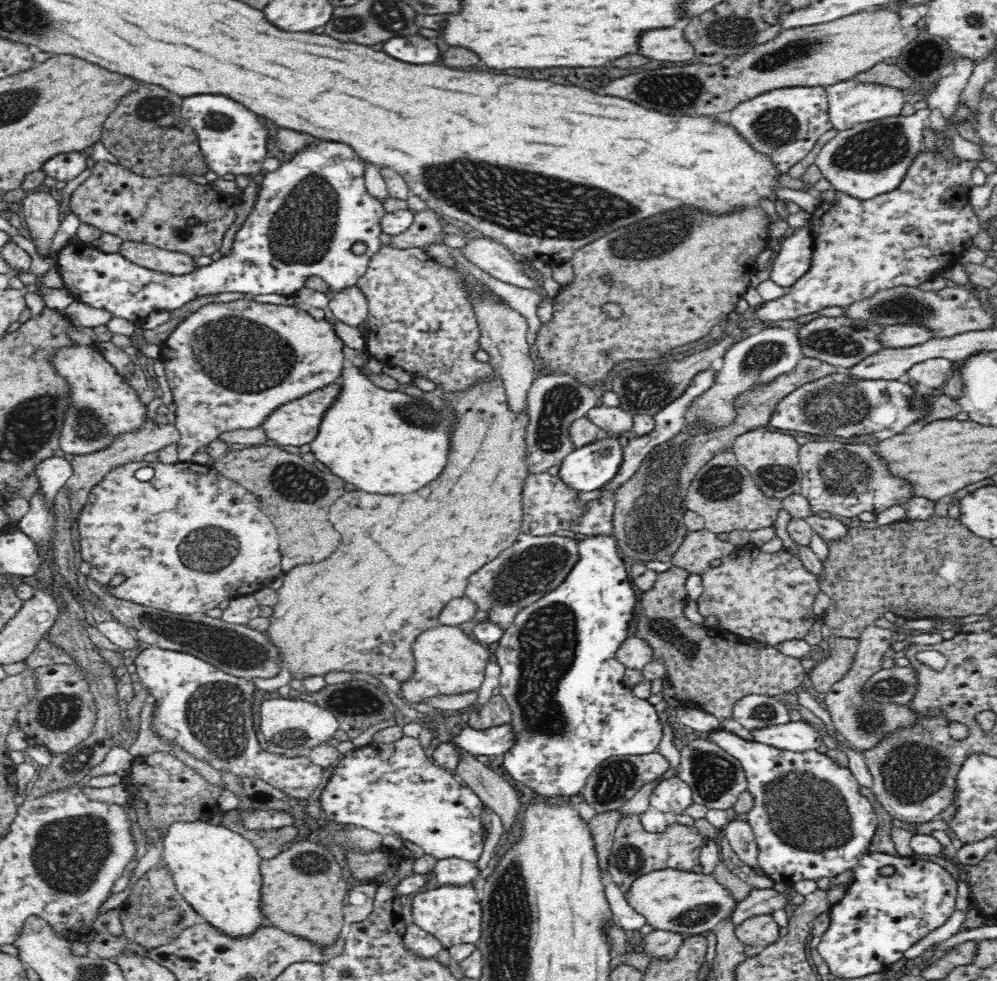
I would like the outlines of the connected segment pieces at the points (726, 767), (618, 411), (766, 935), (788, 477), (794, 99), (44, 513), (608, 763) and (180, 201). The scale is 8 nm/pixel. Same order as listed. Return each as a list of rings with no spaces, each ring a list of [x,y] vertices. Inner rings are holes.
[[[696,735],[689,741],[690,744],[680,750],[679,777],[690,785],[694,802],[710,810],[726,811],[733,808],[739,794],[747,789],[746,773],[742,764],[705,735]]]
[[[597,404],[585,412],[585,417],[602,430],[613,434],[631,434],[633,415],[622,408]]]
[[[771,914],[751,916],[735,926],[736,938],[745,945],[765,947],[775,943],[780,927]]]
[[[756,427],[736,437],[731,448],[738,462],[750,471],[750,475],[766,496],[783,499],[791,494],[799,493],[801,489],[798,468],[801,446],[794,439],[785,432],[772,432],[764,427]]]
[[[791,86],[766,91],[736,105],[728,120],[756,150],[772,155],[772,161],[782,174],[812,150],[821,134],[833,128],[828,95],[821,86]]]
[[[38,490],[29,500],[28,512],[17,522],[16,529],[27,534],[35,543],[53,544],[54,523],[55,507],[47,510]]]
[[[658,751],[644,754],[638,757],[614,756],[603,761],[587,778],[586,784],[581,790],[583,800],[592,806],[596,813],[604,813],[609,810],[620,809],[627,800],[630,800],[645,784],[661,777],[670,764]]]
[[[98,162],[95,164],[91,175],[87,180],[80,184],[76,190],[74,190],[71,198],[71,212],[79,217],[79,220],[83,224],[94,226],[104,233],[116,235],[122,241],[132,240],[134,242],[142,242],[150,244],[151,246],[166,249],[174,252],[181,252],[182,254],[188,254],[192,258],[200,258],[202,255],[212,255],[214,252],[218,252],[225,238],[225,233],[230,229],[230,226],[236,219],[236,210],[239,199],[235,198],[232,194],[225,194],[218,192],[212,187],[212,183],[208,181],[206,184],[196,183],[190,179],[187,175],[164,175],[156,178],[146,178],[142,175],[134,174],[130,170],[126,170],[119,163],[112,164],[108,162]]]

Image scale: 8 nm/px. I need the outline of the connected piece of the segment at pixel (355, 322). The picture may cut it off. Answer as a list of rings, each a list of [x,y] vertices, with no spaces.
[[[355,286],[352,288],[347,288],[342,292],[338,292],[332,300],[329,300],[328,308],[333,312],[333,317],[336,320],[342,322],[346,326],[350,328],[355,328],[359,330],[360,326],[362,326],[367,321],[367,302],[364,298],[364,295],[358,290]]]

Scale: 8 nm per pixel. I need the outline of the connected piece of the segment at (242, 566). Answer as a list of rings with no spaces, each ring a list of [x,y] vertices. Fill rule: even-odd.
[[[142,460],[111,471],[90,489],[77,529],[79,561],[90,566],[89,576],[114,598],[172,614],[192,615],[216,608],[224,598],[260,590],[282,574],[276,528],[262,514],[259,498],[236,481],[221,476],[211,465]],[[144,466],[154,469],[154,478],[148,482],[135,478],[136,470]]]

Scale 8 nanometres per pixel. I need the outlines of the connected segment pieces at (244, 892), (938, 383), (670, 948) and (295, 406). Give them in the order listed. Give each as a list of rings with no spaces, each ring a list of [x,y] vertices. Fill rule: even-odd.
[[[206,821],[194,823],[174,822],[163,840],[162,860],[173,872],[173,881],[182,898],[201,916],[207,924],[230,938],[248,938],[250,934],[271,926],[262,911],[262,882],[258,848],[242,835],[227,827],[211,826]]]
[[[931,358],[912,366],[906,377],[916,381],[928,390],[938,392],[948,380],[948,377],[953,374],[953,364],[947,358]]]
[[[653,930],[644,935],[639,951],[643,951],[646,957],[656,961],[672,961],[682,946],[684,936],[668,930]]]
[[[330,383],[306,393],[304,396],[285,402],[277,406],[261,424],[261,429],[266,435],[269,444],[278,446],[302,446],[308,444],[316,438],[322,415],[329,408],[332,401],[337,397],[340,386],[337,383]]]

